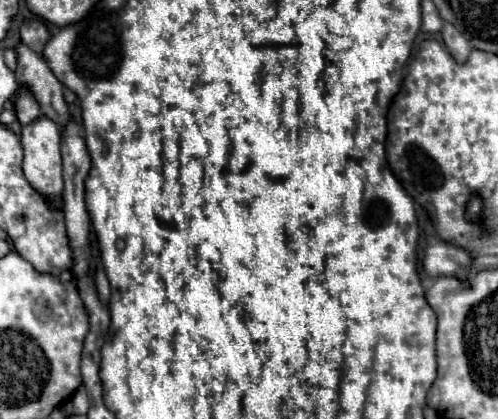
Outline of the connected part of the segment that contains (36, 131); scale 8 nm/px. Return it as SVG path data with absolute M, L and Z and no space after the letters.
M39 116L37 120L33 120L31 124L21 128L21 144L25 150L25 158L23 158L23 172L25 178L29 180L29 184L39 190L43 196L47 196L53 206L61 206L63 198L63 178L61 178L61 130L59 124L55 124L51 118L47 116Z

